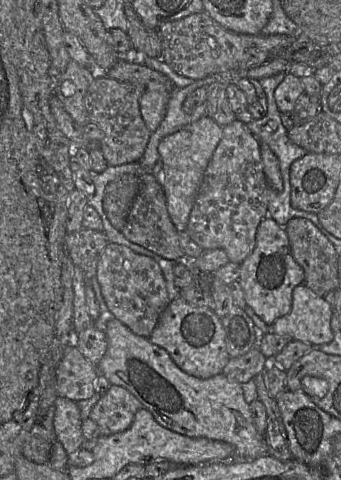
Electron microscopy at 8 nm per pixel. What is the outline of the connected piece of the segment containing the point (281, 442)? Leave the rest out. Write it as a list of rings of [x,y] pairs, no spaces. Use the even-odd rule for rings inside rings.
[[[265,371],[254,378],[258,399],[263,403],[267,414],[265,440],[267,453],[280,461],[289,461],[293,456],[289,450],[287,433],[275,399],[267,392]]]

